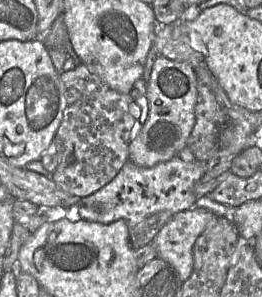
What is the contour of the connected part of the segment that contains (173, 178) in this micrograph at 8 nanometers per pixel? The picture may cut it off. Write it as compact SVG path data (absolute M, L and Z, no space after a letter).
M178 156L150 168L136 166L128 160L110 183L90 196L80 199L78 213L83 220L102 224L124 219L131 242L135 227L148 216L161 211L176 214L196 207L194 187L206 172L207 162L197 159L194 162L184 162Z

